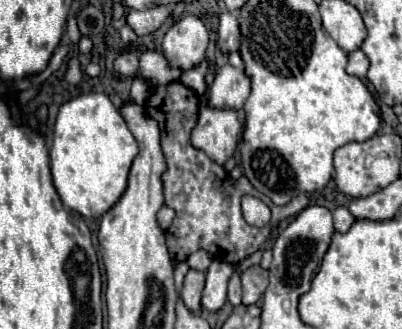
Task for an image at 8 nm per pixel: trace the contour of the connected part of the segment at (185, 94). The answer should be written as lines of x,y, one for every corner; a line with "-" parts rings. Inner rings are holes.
170,82
158,86
152,92
150,100
146,102
146,114
156,118
162,130
162,150
168,164
168,170
164,172
162,178
164,198
166,206
176,210
176,218
166,230
166,244
174,264
184,262
188,254
200,248
208,250
212,258
224,260
228,264
238,264
240,260
256,252
262,246
262,242
268,238
270,228
252,228
250,224
246,224
240,210
240,200
244,194
260,198
272,210
270,226
276,226
282,218
294,216
308,206
308,198
304,194
296,196
286,206
276,206
272,204
272,200
268,200
268,196
258,192
244,176
238,182
234,182
222,166
212,162
202,150
192,148
190,132
198,120
198,94
186,88
182,82

